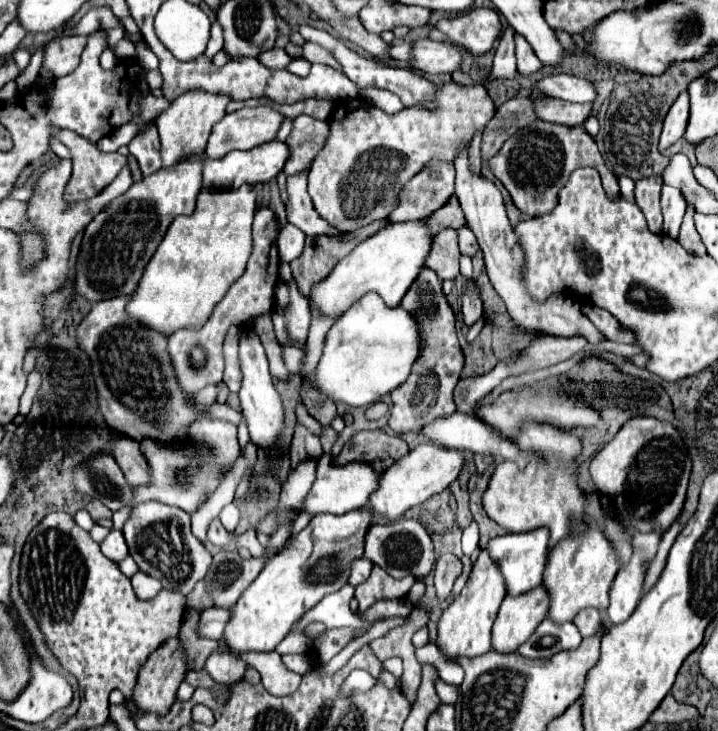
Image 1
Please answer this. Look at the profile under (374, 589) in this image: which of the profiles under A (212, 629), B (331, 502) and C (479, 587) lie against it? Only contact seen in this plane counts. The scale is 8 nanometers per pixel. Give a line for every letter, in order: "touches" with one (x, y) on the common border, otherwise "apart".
A: apart
B: apart
C: apart

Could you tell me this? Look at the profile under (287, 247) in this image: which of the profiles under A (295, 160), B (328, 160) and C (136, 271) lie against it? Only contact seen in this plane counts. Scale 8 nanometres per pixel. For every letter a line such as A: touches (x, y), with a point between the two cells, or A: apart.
A: apart
B: apart
C: apart

